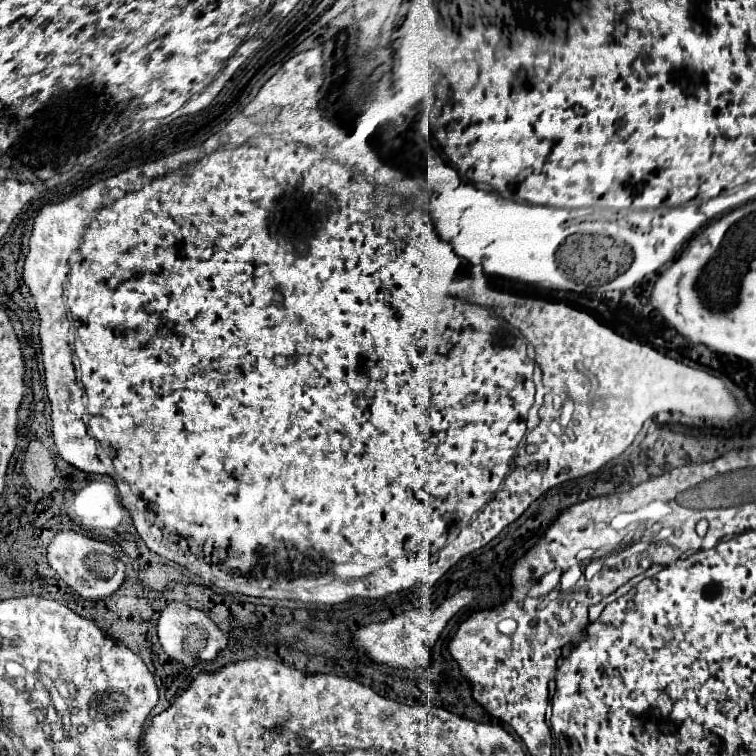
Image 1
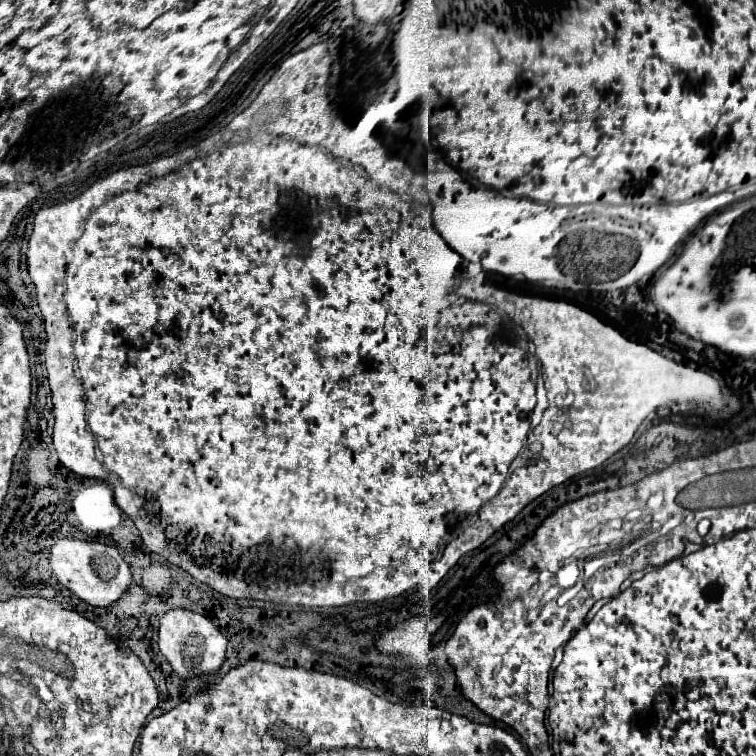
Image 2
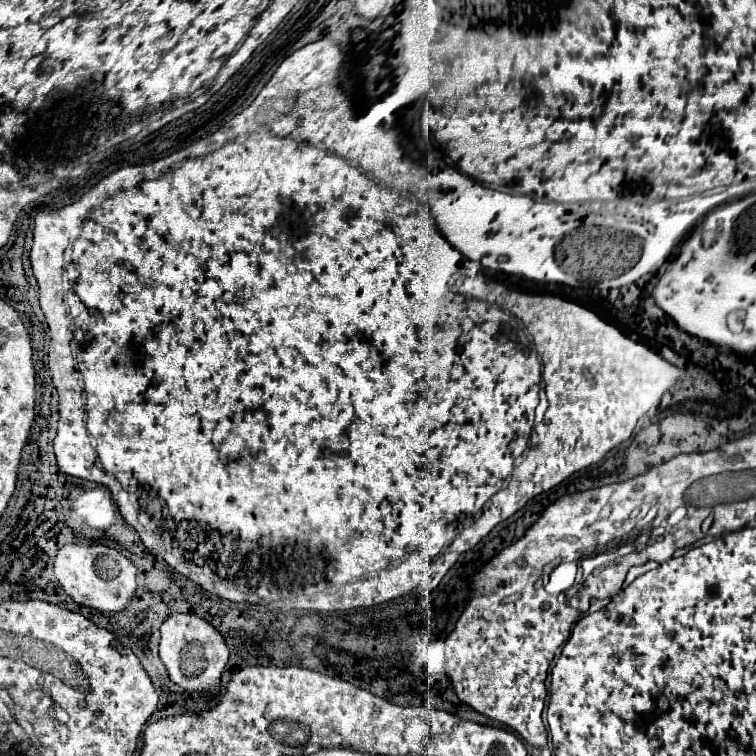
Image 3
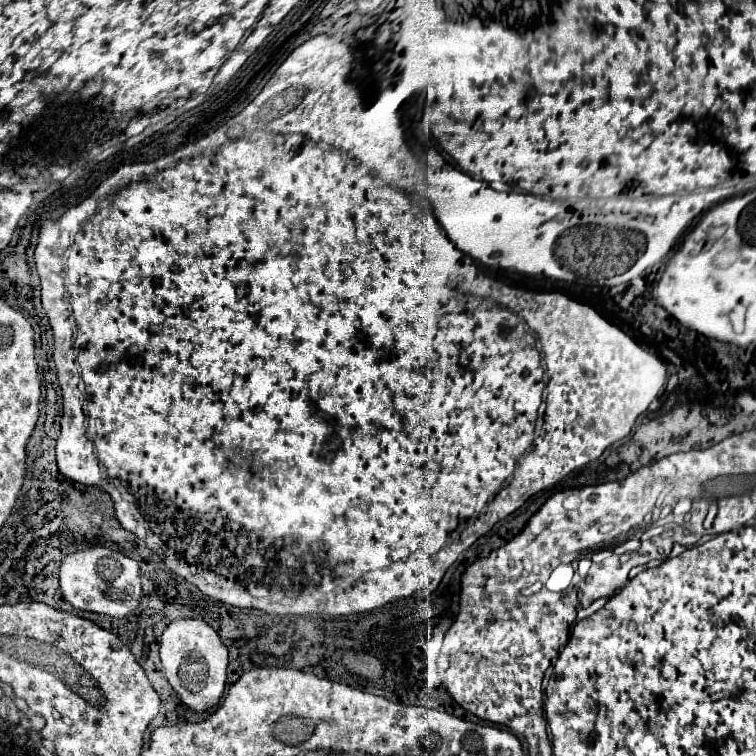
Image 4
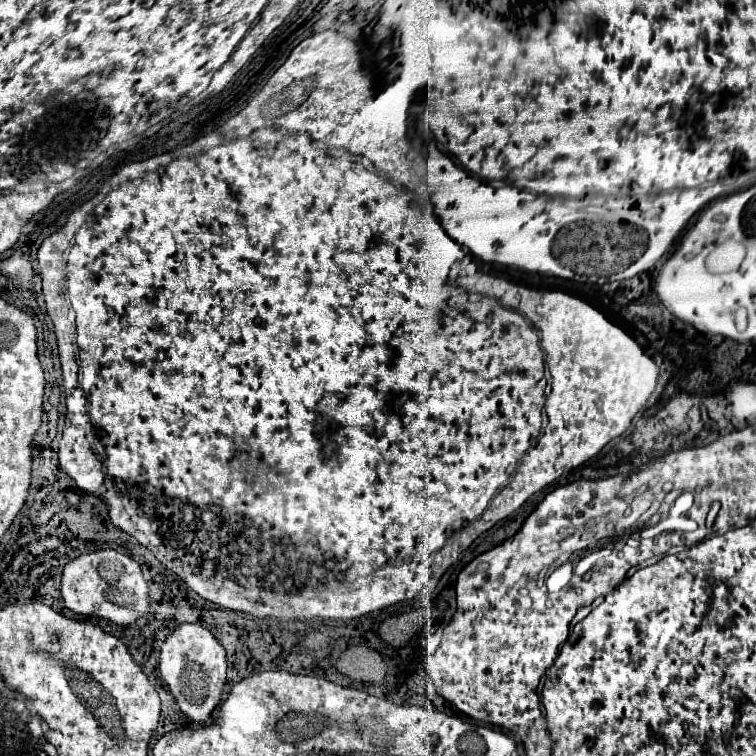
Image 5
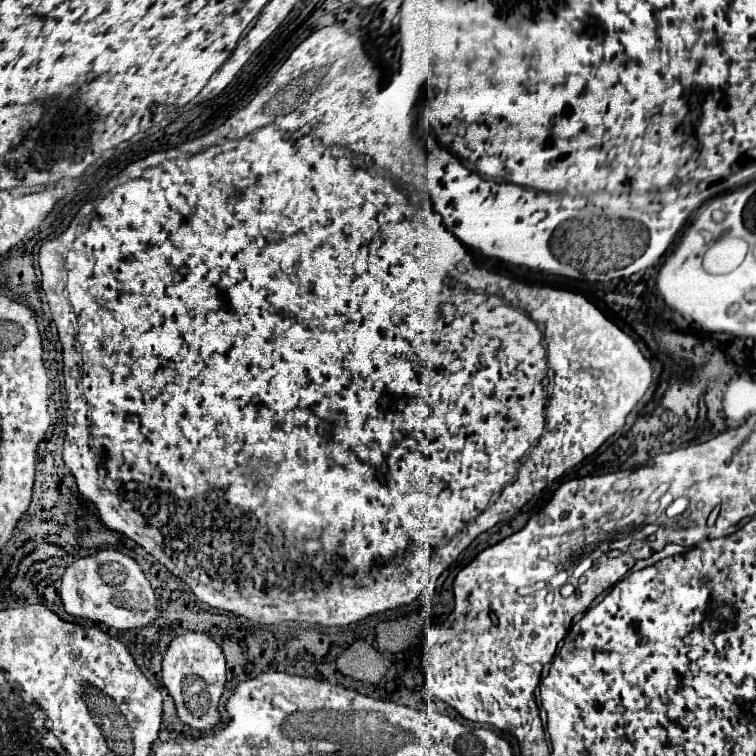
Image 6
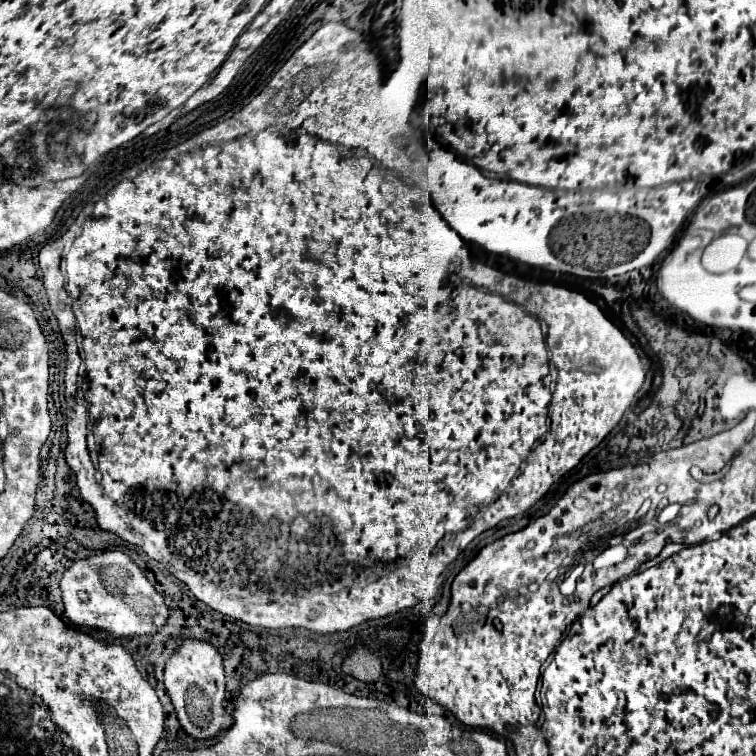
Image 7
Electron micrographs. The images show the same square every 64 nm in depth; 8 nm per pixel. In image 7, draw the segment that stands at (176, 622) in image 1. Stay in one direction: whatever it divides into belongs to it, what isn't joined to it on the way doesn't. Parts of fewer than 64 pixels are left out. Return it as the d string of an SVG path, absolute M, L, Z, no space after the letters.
M186 638L170 656L164 668L164 686L174 704L182 728L194 738L214 738L220 730L232 726L232 716L224 710L224 666L220 652L206 640Z

